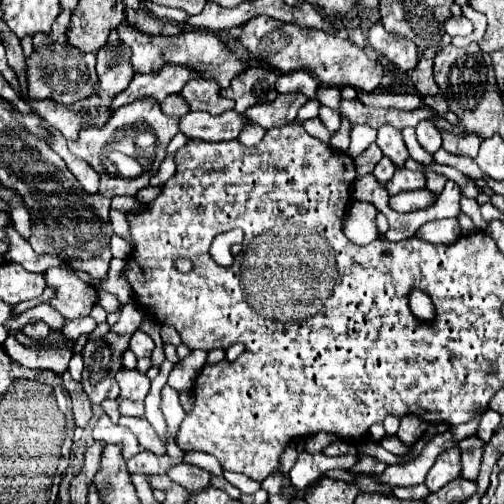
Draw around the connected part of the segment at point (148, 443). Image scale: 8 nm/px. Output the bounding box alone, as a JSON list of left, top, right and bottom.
[119,417,165,455]

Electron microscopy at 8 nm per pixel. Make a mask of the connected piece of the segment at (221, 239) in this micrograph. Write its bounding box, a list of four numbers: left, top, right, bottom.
[211,229,243,267]

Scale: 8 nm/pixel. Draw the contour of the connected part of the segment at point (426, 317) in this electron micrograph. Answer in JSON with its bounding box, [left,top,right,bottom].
[409,287,435,321]

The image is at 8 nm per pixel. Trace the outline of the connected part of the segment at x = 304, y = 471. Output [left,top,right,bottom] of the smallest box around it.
[289,453,358,489]

